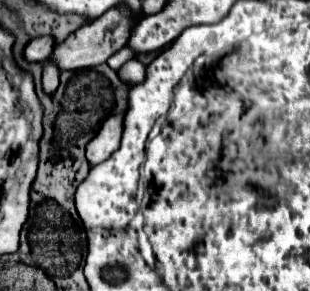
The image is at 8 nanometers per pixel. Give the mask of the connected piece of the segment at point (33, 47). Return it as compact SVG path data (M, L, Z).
M42 35L42 37L36 37L32 39L26 49L24 49L24 57L28 61L38 61L38 63L44 63L54 51L54 37L50 35Z

